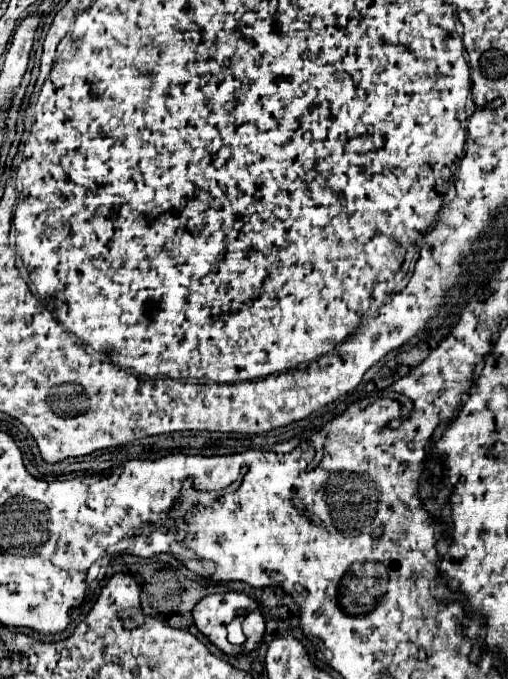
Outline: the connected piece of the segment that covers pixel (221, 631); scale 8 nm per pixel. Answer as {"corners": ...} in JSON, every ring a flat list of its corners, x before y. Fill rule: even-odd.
{"corners":[[233,591,233,593,215,593,215,595,203,597,203,599,193,607,193,619,195,619,197,629,199,629,213,645,217,645,217,647,219,647,223,653,227,653,227,655,243,655,243,653,253,651,255,645,261,641,263,631,265,631,265,621,263,621,263,615,261,615,261,611,259,611,259,605,257,605,251,597,247,597,247,595,243,595,243,593,235,593,235,591],[237,615,245,617,245,623,247,623,247,627,245,627,247,641,245,641,243,645,231,645,231,643,227,641,227,637,225,637,225,625,227,625,233,617,237,617]]}

